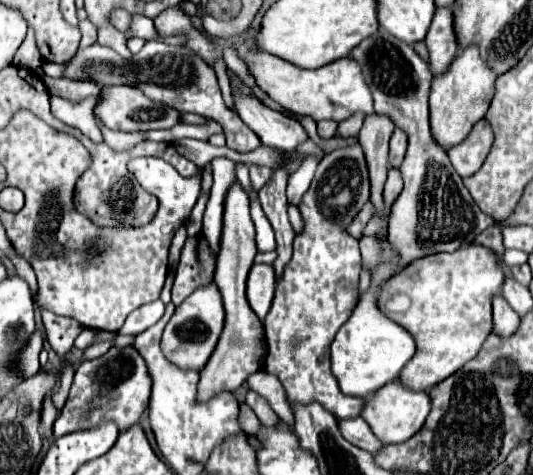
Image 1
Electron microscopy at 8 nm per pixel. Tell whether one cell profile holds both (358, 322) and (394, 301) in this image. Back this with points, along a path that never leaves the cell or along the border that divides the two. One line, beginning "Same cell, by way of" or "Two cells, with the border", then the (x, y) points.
Two cells, with the border (398, 270), (391, 279), (386, 280), (379, 287), (377, 291), (377, 305), (390, 320), (400, 324), (412, 337)

